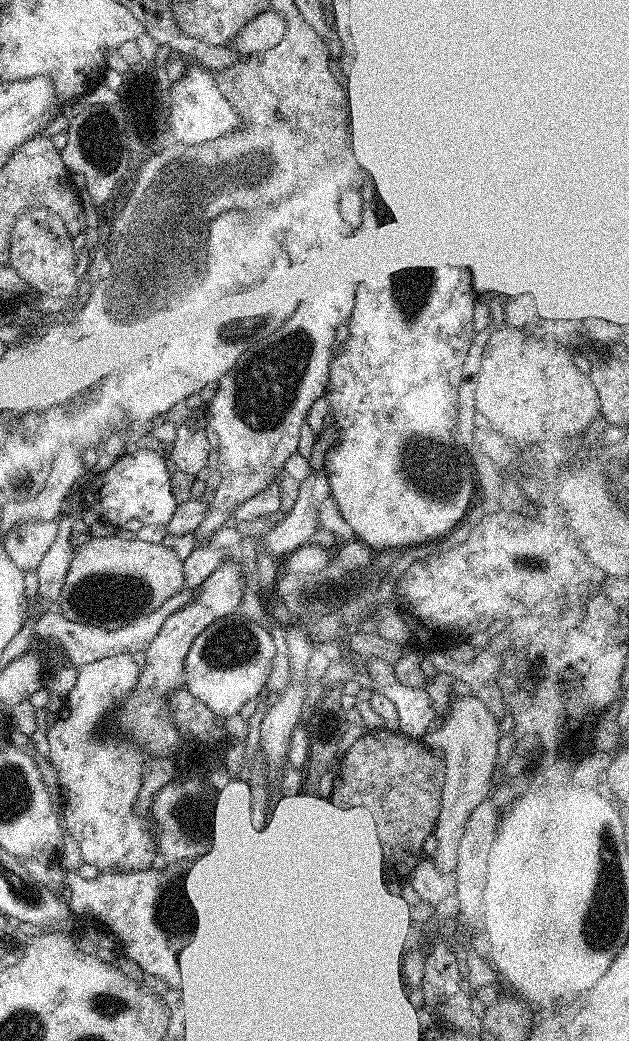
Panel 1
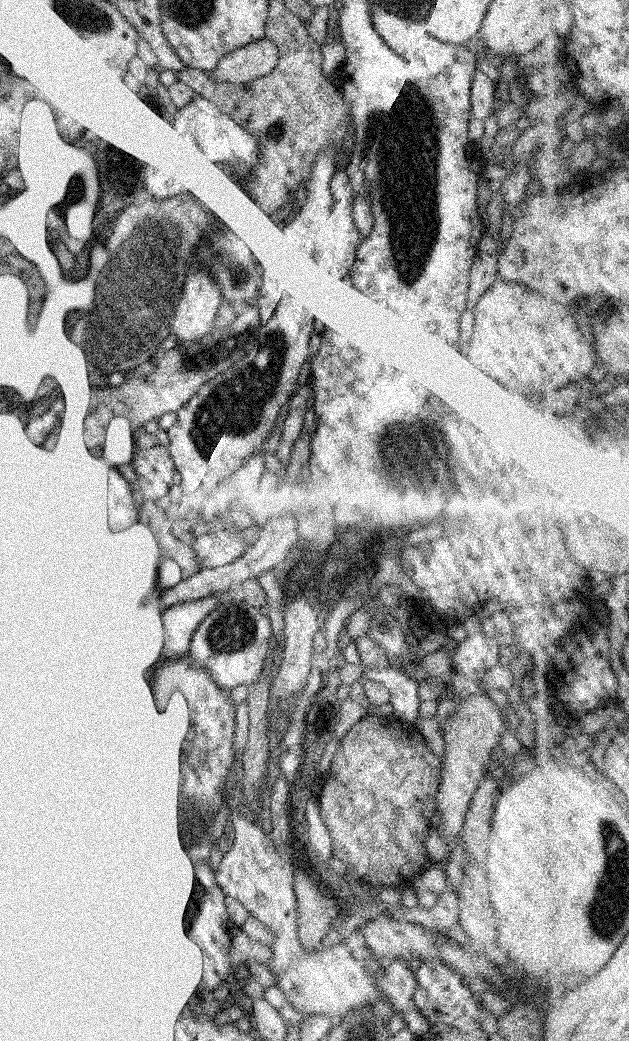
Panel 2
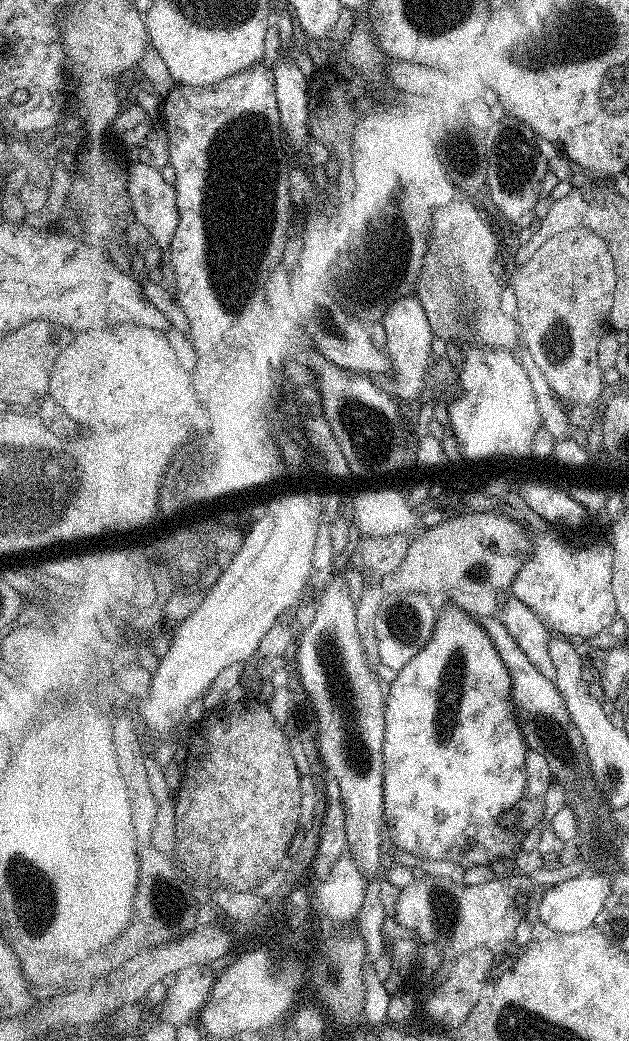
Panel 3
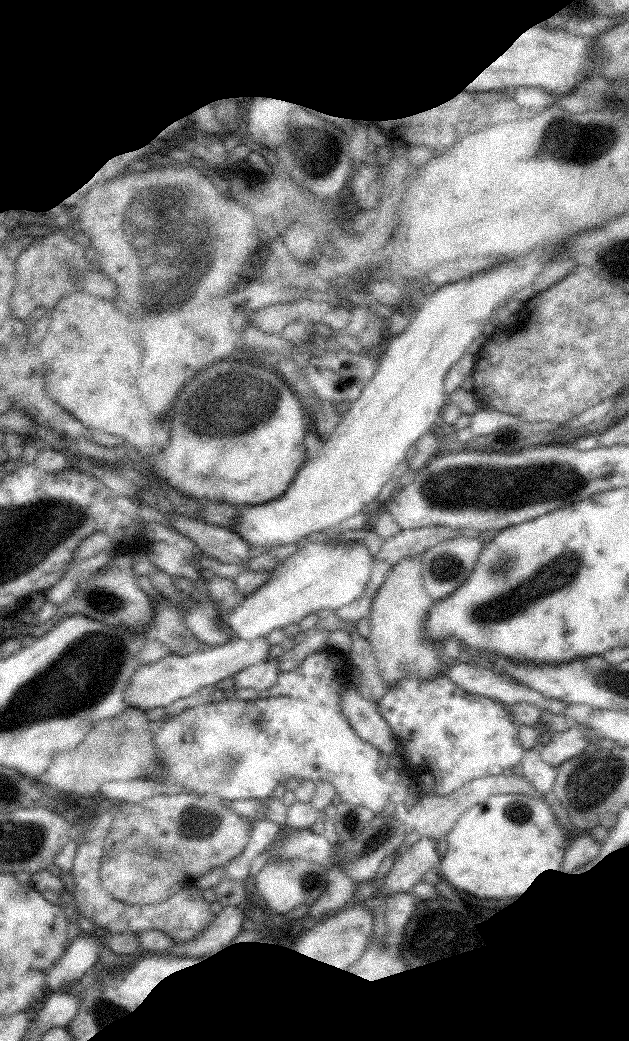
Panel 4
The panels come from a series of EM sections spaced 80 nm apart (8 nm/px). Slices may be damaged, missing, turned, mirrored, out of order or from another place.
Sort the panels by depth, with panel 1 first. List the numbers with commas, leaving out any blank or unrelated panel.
1, 2, 3, 4

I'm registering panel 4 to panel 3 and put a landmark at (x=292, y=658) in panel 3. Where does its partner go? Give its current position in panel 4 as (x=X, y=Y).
(x=447, y=452)

